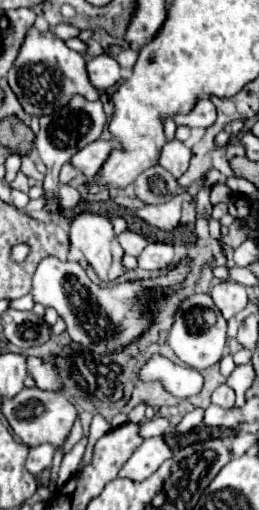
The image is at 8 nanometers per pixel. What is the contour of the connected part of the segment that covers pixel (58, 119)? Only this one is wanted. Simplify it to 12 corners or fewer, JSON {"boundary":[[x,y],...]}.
{"boundary":[[74,97],[40,117],[34,145],[48,167],[44,209],[64,215],[58,173],[100,139],[100,101]]}

